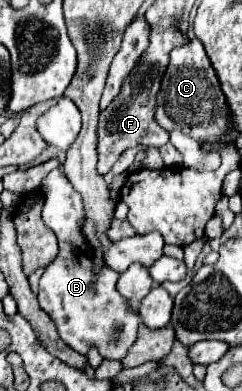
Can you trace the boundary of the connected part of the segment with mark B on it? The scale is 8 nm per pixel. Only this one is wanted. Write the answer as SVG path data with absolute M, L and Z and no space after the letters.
M62 168L52 170L44 182L42 182L42 194L46 198L44 210L42 210L42 218L46 222L48 228L54 230L56 238L58 238L58 256L46 266L44 274L39 281L38 302L40 308L52 318L52 322L56 324L56 330L60 334L60 338L78 354L88 354L90 348L96 348L104 360L124 360L124 356L128 354L128 350L132 348L132 344L136 342L136 334L138 334L138 326L140 326L140 314L130 306L130 300L122 298L116 292L116 280L118 280L118 272L110 270L108 266L102 266L100 272L94 272L94 252L88 244L88 240L82 234L82 220L86 218L84 212L84 202L82 196L70 186L66 174L62 174Z

